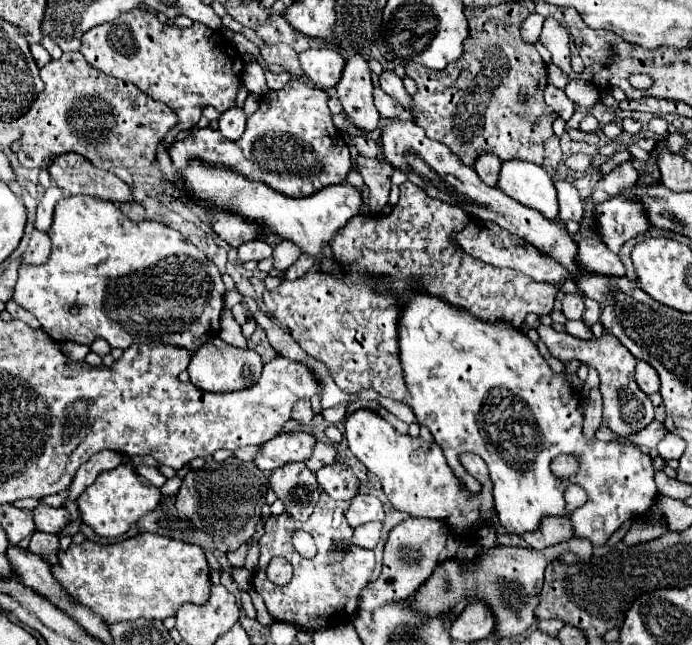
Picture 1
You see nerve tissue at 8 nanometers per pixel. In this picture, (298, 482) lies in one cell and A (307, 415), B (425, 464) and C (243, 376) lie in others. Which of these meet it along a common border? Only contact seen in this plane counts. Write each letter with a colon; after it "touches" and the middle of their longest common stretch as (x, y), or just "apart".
A: apart
B: apart
C: apart

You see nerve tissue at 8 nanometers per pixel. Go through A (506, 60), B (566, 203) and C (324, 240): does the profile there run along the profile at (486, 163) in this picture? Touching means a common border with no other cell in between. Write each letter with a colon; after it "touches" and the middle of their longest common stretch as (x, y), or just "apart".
A: touches (487, 152)
B: apart
C: apart

